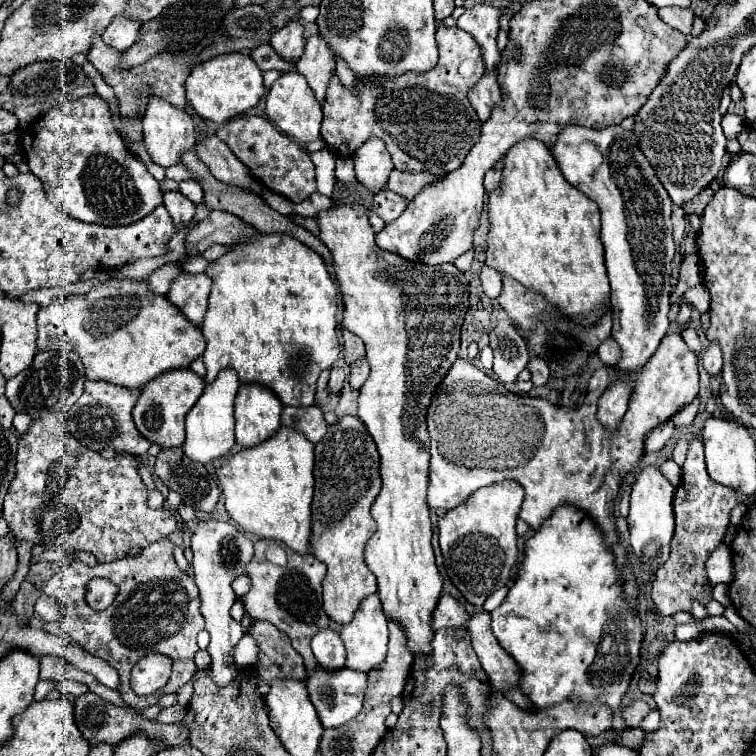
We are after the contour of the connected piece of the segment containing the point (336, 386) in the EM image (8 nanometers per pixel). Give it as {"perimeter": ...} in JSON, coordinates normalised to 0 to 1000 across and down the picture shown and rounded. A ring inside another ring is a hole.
{"perimeter":[[[440,487],[440,489],[438,489],[438,500],[435,500],[435,516],[438,516],[440,521],[448,521],[448,519],[454,516],[456,500],[459,500],[459,492],[456,492],[456,489]]]}

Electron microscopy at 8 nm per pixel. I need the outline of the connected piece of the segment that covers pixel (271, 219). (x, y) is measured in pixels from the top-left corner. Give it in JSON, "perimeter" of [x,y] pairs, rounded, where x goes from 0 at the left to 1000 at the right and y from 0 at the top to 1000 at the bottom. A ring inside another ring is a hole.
{"perimeter":[[[258,196],[247,198],[247,204],[242,206],[242,214],[239,214],[239,217],[242,217],[253,230],[255,230],[255,235],[261,238],[261,243],[266,243],[266,249],[269,249],[269,254],[271,254],[271,270],[274,270],[279,278],[300,278],[300,280],[306,280],[306,283],[311,283],[311,286],[321,288],[324,294],[335,296],[335,299],[337,299],[343,307],[348,307],[348,310],[380,310],[380,312],[385,312],[385,315],[390,315],[390,317],[401,320],[403,325],[409,325],[411,331],[417,331],[417,333],[427,341],[427,347],[430,347],[430,352],[433,352],[435,362],[438,362],[438,368],[440,368],[443,378],[448,381],[448,373],[446,373],[443,360],[440,360],[438,333],[433,331],[433,325],[427,325],[427,320],[425,320],[419,312],[414,312],[414,310],[411,310],[409,304],[403,304],[401,299],[390,296],[390,294],[388,294],[388,291],[382,291],[380,286],[369,283],[369,280],[366,280],[366,278],[361,278],[358,272],[353,272],[353,270],[351,270],[340,257],[327,254],[327,251],[316,251],[313,246],[300,246],[300,243],[290,241],[282,230],[276,230],[274,220],[269,220],[269,214],[263,214],[263,206],[258,204]]]}

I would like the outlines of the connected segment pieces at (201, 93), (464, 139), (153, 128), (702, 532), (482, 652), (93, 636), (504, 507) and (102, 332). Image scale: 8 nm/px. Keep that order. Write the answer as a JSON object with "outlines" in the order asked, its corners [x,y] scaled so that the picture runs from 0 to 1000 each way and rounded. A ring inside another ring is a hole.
{"outlines":[[[[316,69],[292,71],[274,82],[261,85],[247,101],[245,119],[247,119],[247,135],[253,138],[253,143],[266,156],[279,159],[284,164],[295,164],[303,156],[327,148],[329,143],[340,140],[340,135],[351,127],[348,95],[343,93],[343,87],[332,74],[316,71]]],[[[581,32],[578,37],[578,61],[581,61],[581,82],[573,93],[552,98],[538,95],[525,106],[493,106],[493,108],[470,108],[472,124],[456,119],[443,101],[435,111],[430,135],[427,135],[427,167],[425,180],[433,196],[446,206],[464,206],[485,183],[499,180],[509,188],[520,217],[525,225],[538,228],[599,228],[607,222],[618,206],[618,201],[628,193],[636,175],[636,161],[620,138],[620,119],[634,108],[642,98],[639,77],[634,61],[626,56],[623,45],[615,45],[607,37],[589,37]]],[[[200,127],[189,153],[189,185],[200,212],[210,220],[226,220],[237,214],[237,206],[258,190],[258,156],[242,146],[231,143],[224,135],[216,135],[208,127]]],[[[925,577],[914,579],[914,590],[909,598],[909,608],[903,614],[901,646],[893,653],[893,706],[888,714],[888,735],[885,741],[869,754],[861,770],[861,788],[869,799],[872,815],[896,812],[901,807],[911,810],[914,794],[925,794],[933,799],[940,788],[940,772],[935,770],[933,759],[933,741],[938,730],[956,714],[962,696],[964,696],[964,677],[978,667],[972,651],[967,646],[951,643],[940,638],[940,630],[933,622],[930,606],[930,585]]],[[[636,807],[626,812],[618,823],[618,836],[623,841],[623,852],[636,873],[639,886],[644,889],[647,902],[657,913],[668,913],[671,907],[684,907],[687,902],[687,884],[681,873],[660,854],[649,833],[649,815],[647,810]]],[[[213,712],[210,717],[202,717],[200,722],[189,725],[181,738],[160,738],[144,746],[131,746],[126,751],[110,743],[97,743],[91,749],[83,749],[57,778],[60,786],[86,799],[89,815],[94,820],[89,836],[91,844],[104,852],[112,862],[142,873],[157,889],[157,915],[165,931],[181,939],[208,931],[210,921],[221,915],[234,915],[245,902],[253,899],[258,889],[255,868],[263,860],[261,839],[271,831],[269,815],[263,810],[263,780],[255,765],[237,754],[226,728],[229,717]],[[123,765],[142,765],[157,778],[157,786],[149,799],[136,810],[123,807],[112,794],[115,772]],[[200,862],[229,865],[229,892],[221,907],[216,907],[213,913],[197,921],[181,921],[171,907],[171,889],[184,876],[184,870]]],[[[665,635],[634,646],[612,667],[591,675],[591,680],[581,685],[581,722],[591,762],[620,799],[639,802],[652,783],[671,772],[687,735],[681,690],[689,667],[692,646],[687,646],[681,635]]],[[[142,370],[110,392],[83,392],[49,415],[49,460],[102,466],[115,503],[142,503],[165,513],[187,513],[210,495],[247,487],[271,463],[266,437],[253,429],[218,392],[208,392],[187,370]]]]}

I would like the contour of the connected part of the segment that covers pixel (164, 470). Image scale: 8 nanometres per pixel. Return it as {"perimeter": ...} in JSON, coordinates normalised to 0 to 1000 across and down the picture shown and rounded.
{"perimeter":[[[218,593],[210,598],[205,611],[205,630],[224,648],[237,651],[242,664],[250,667],[255,675],[284,675],[290,661],[287,638],[279,632],[269,614],[250,611],[239,593]]]}

